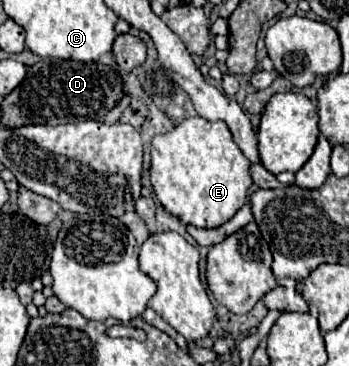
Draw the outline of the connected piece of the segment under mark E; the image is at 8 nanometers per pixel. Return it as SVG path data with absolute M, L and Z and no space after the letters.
M202 117L184 119L172 131L152 139L150 183L162 207L184 225L214 229L230 221L246 203L246 191L252 185L242 149L230 137L224 121L208 121Z

